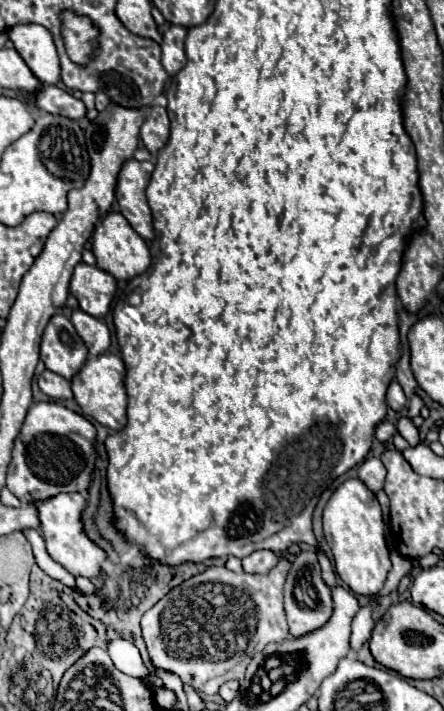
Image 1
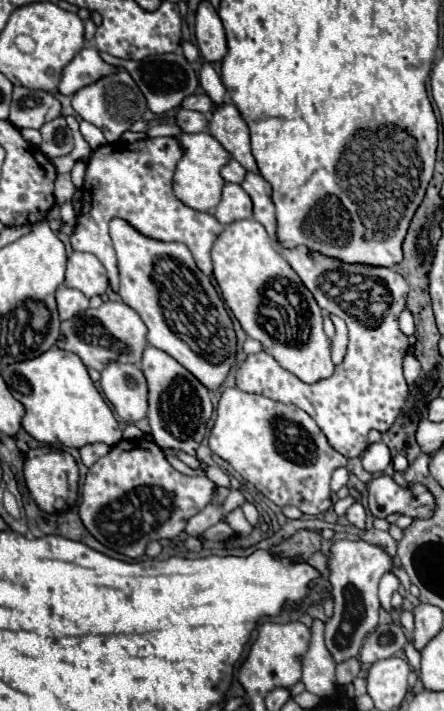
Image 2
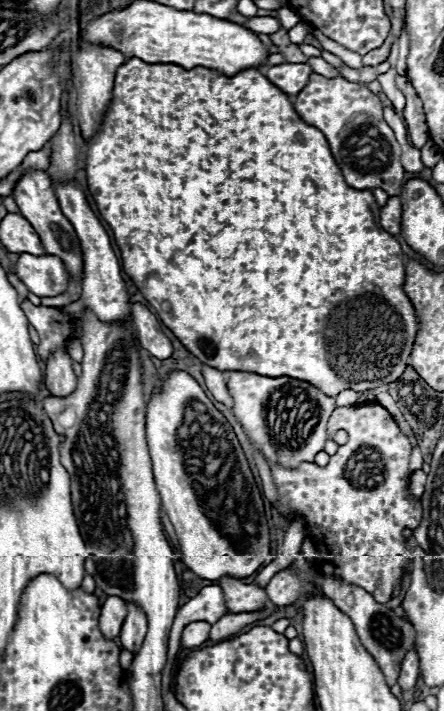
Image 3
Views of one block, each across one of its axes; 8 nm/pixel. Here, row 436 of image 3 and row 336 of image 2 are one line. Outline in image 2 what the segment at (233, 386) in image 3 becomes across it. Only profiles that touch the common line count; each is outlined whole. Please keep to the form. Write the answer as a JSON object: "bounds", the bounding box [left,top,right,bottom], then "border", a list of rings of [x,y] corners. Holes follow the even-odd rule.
{"bounds":[212,222,332,382],"border":[[[232,222],[218,236],[212,248],[212,262],[224,302],[250,338],[260,340],[264,350],[272,354],[280,366],[292,370],[302,382],[318,382],[332,374],[330,340],[324,334],[320,308],[286,258],[276,252],[260,222]]]}

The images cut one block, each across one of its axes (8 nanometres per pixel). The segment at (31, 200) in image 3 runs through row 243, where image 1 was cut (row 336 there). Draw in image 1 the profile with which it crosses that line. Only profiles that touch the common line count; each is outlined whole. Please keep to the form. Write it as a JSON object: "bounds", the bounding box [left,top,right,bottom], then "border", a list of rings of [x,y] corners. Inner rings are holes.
{"bounds":[40,314,88,380],"border":[[[54,314],[44,328],[40,344],[40,358],[46,368],[70,380],[72,374],[80,370],[86,356],[88,350],[72,322],[64,314]]]}

